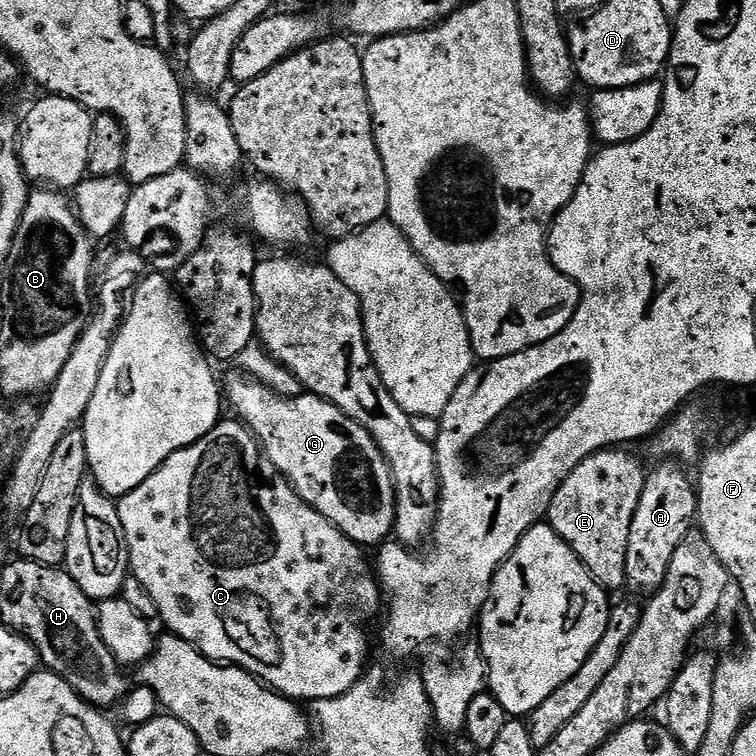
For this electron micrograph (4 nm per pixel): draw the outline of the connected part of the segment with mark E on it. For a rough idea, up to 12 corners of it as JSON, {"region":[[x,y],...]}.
{"region":[[586,457],[546,523],[605,590],[626,584],[646,468]]}

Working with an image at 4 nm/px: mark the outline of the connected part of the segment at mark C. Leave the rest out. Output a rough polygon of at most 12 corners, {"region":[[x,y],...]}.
{"region":[[239,419],[116,509],[208,659],[297,702],[366,671],[382,589]]}

